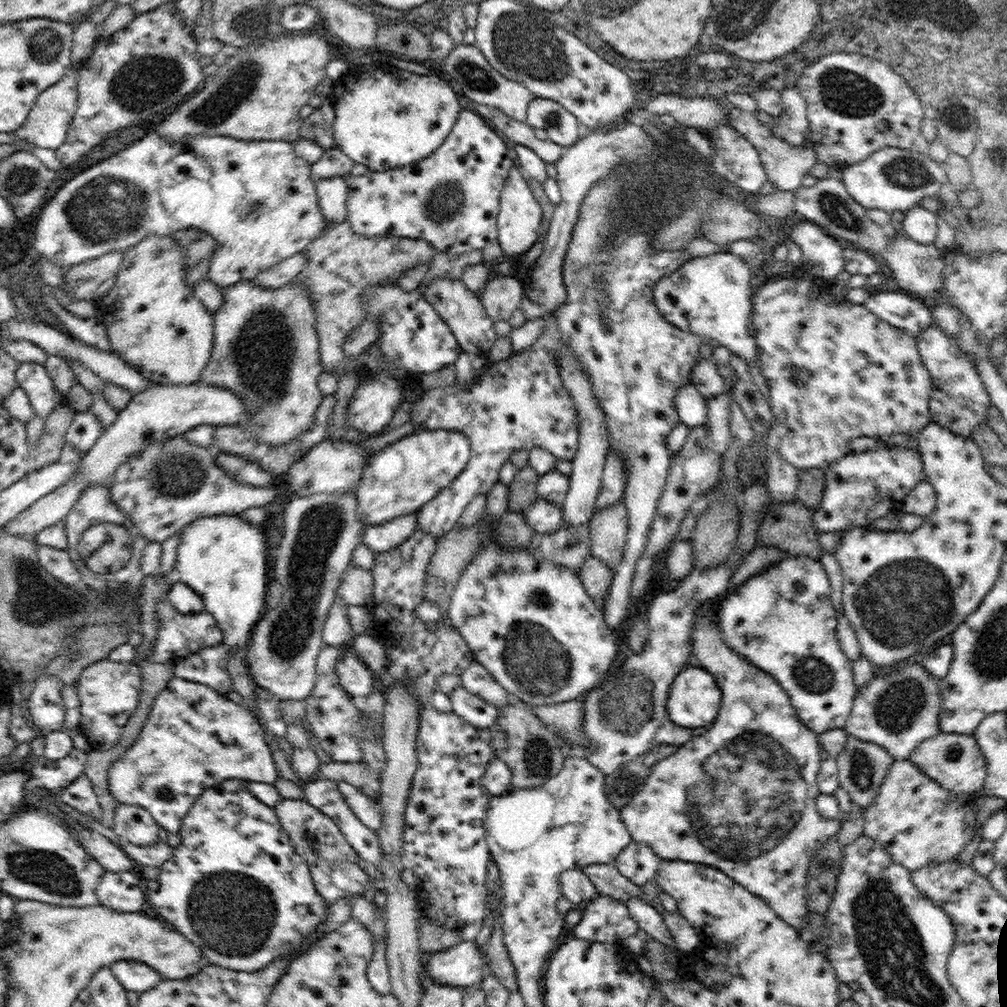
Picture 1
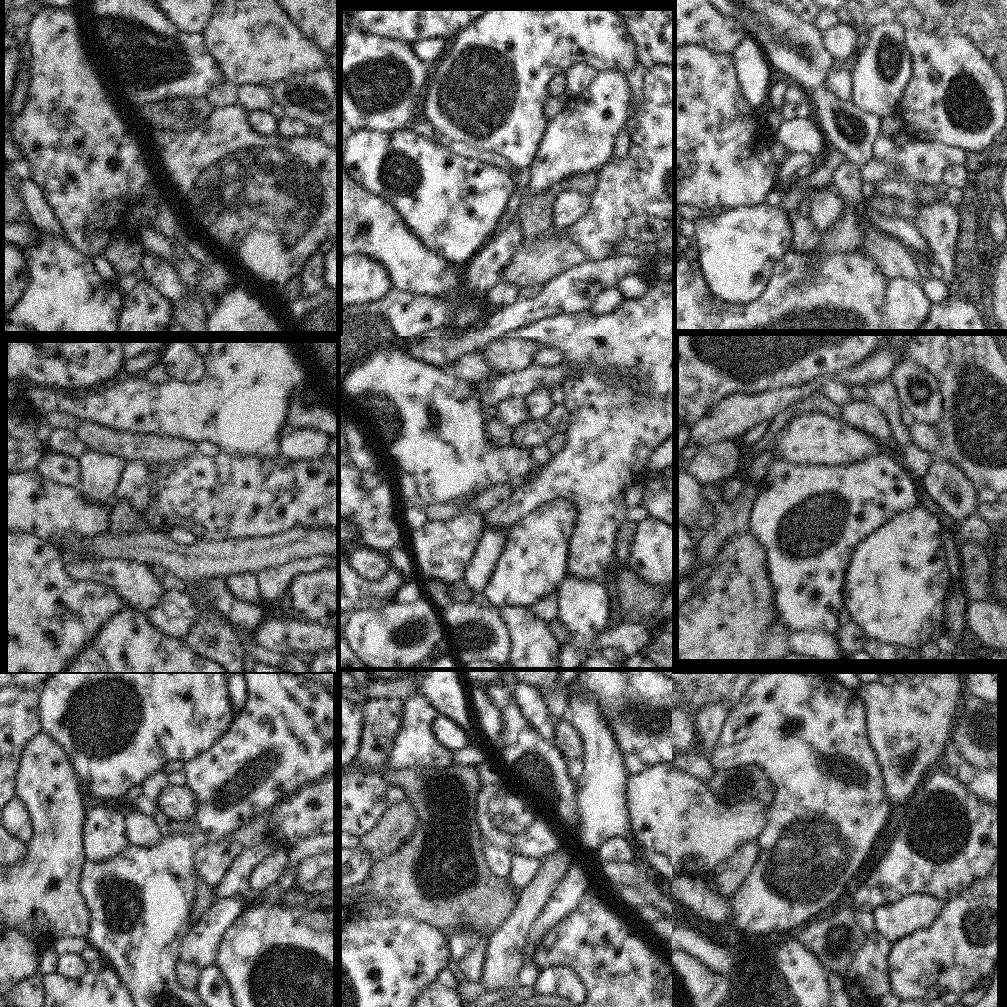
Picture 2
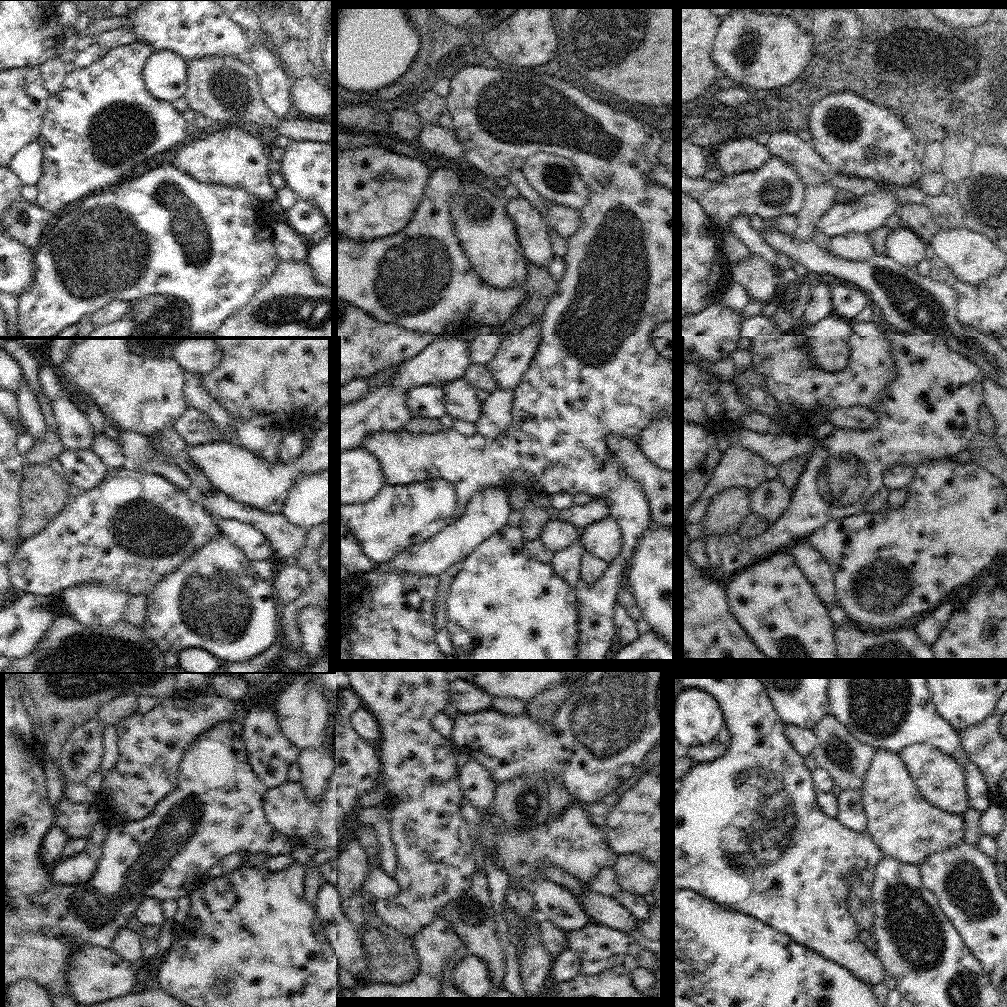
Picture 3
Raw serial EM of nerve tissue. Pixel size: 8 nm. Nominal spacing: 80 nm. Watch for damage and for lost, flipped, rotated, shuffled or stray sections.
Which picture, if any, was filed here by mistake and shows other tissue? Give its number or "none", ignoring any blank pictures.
none

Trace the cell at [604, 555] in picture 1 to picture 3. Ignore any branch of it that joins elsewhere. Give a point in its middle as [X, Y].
[603, 539]

